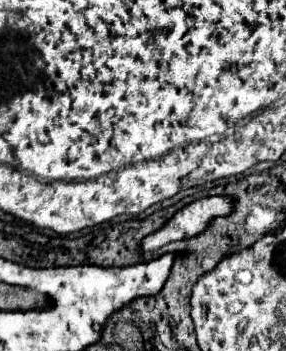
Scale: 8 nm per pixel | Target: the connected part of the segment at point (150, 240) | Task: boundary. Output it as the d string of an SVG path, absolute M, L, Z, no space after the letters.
M211 195L203 197L199 201L189 203L181 211L177 211L159 231L149 233L141 241L141 251L151 253L157 251L171 241L181 241L181 239L191 239L197 233L203 233L209 223L217 217L229 217L233 213L233 201L229 195Z

